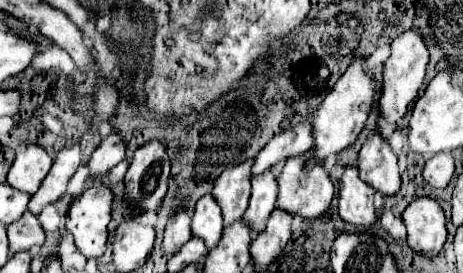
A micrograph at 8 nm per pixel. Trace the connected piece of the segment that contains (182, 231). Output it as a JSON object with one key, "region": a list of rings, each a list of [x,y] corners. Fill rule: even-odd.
{"region":[[[185,209],[175,211],[175,215],[171,215],[165,225],[165,239],[163,239],[165,255],[169,257],[171,253],[175,253],[175,249],[179,249],[179,245],[187,243],[189,239],[191,239],[191,217]]]}

